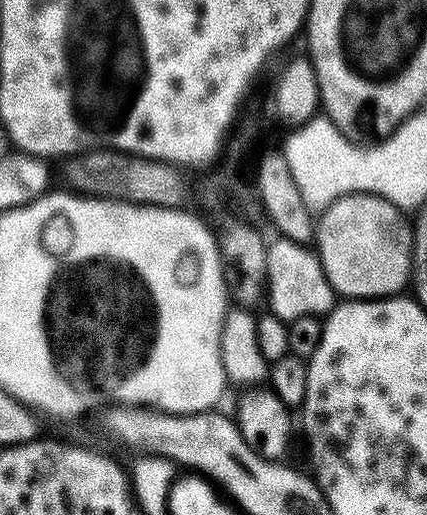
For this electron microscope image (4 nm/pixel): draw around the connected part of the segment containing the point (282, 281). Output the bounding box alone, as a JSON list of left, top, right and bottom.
[266,237,335,321]

